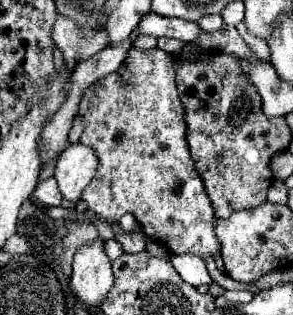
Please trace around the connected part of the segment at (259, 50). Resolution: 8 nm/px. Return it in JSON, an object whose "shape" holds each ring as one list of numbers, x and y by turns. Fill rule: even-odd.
{"shape":[[240,23,238,25,238,31,240,31,240,37,244,39,244,43,250,47,250,51,258,57,258,59,264,59,264,61,268,61,268,57,270,57,270,49,268,49,268,43,264,41,260,41,260,39,254,39,252,35,248,35,248,31,246,31,246,25,244,23]]}

